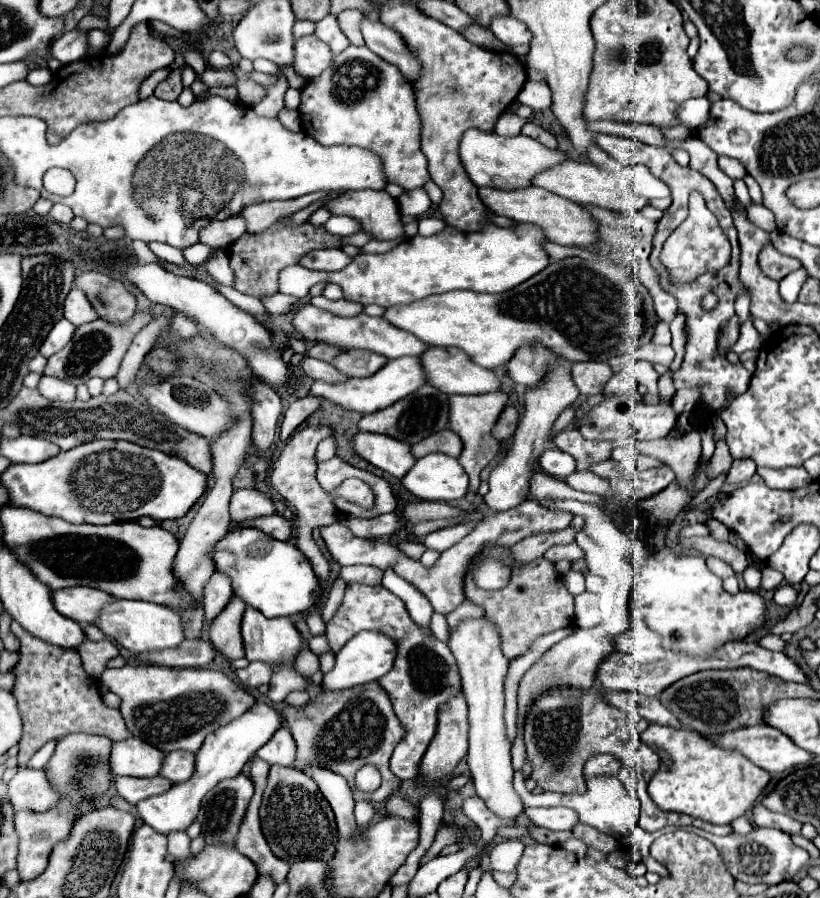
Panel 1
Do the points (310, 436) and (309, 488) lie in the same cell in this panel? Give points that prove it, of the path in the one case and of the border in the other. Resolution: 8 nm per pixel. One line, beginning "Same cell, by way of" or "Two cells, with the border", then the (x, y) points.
Same cell, by way of (295, 462)

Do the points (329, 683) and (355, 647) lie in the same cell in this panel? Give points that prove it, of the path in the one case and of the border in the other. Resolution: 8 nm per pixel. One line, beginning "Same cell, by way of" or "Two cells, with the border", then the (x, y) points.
Same cell, by way of (342, 666)

